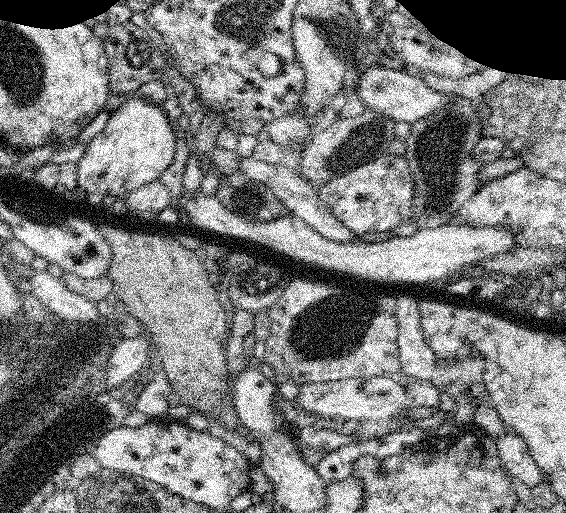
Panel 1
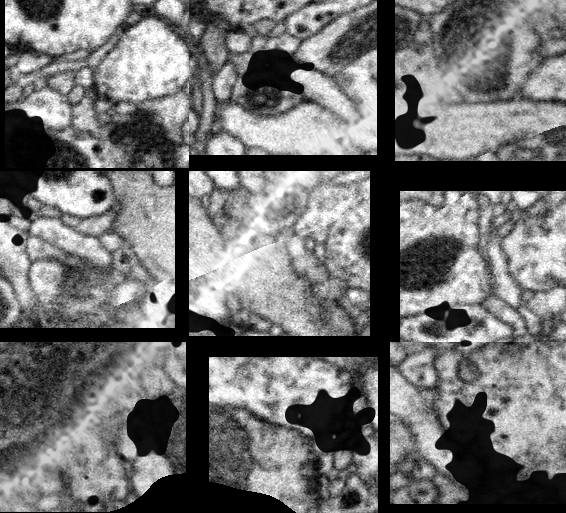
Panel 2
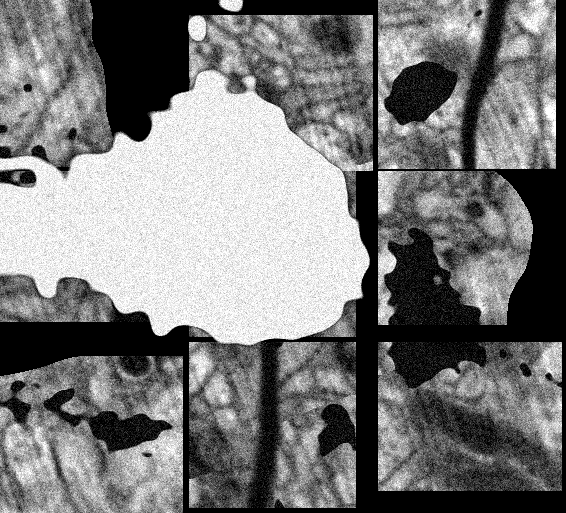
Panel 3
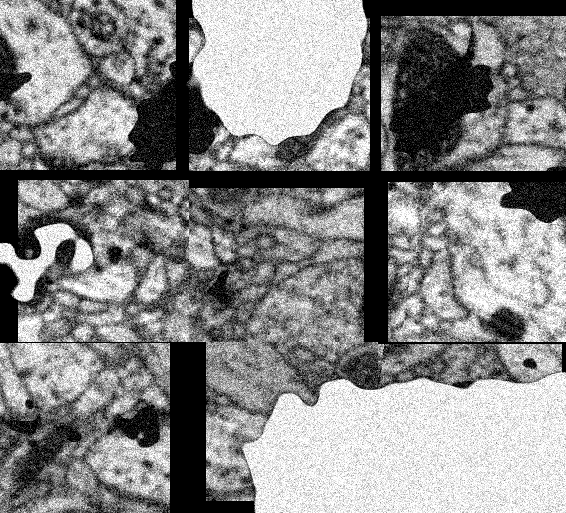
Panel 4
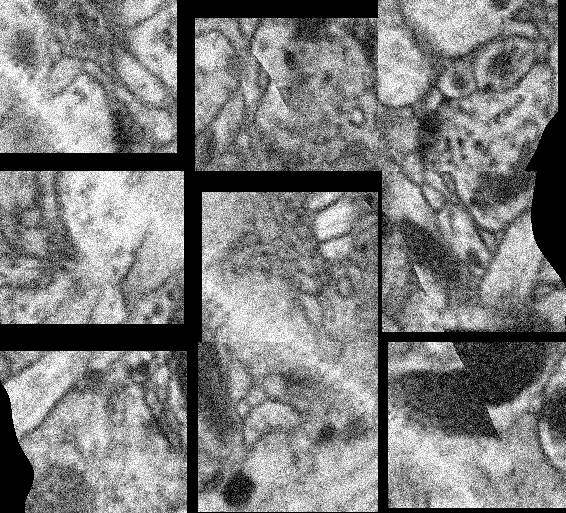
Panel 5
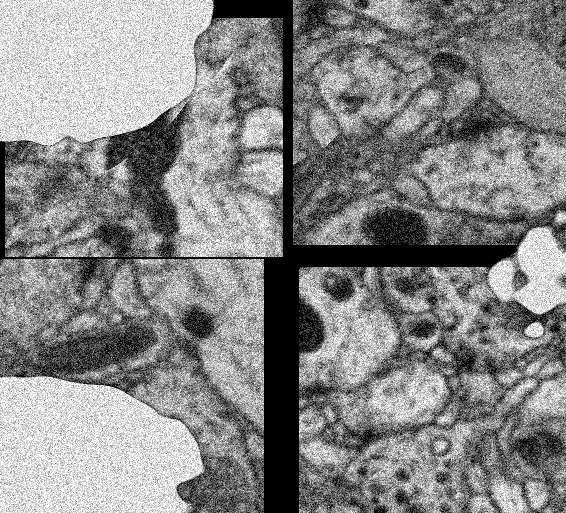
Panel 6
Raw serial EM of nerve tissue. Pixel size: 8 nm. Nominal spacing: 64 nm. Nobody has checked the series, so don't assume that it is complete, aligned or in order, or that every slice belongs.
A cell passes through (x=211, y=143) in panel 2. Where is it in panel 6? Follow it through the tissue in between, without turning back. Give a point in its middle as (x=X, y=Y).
(x=509, y=496)

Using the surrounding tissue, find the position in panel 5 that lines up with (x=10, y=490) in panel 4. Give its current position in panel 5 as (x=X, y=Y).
(x=52, y=0)

